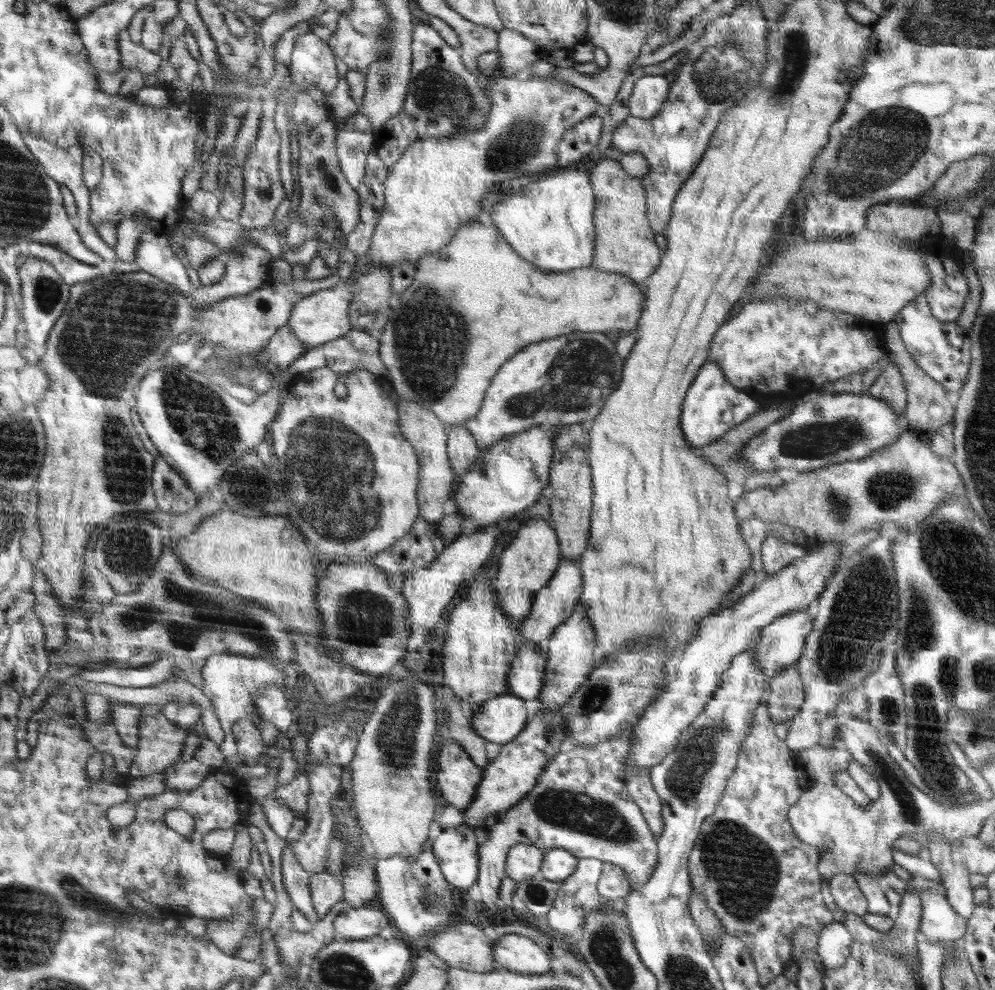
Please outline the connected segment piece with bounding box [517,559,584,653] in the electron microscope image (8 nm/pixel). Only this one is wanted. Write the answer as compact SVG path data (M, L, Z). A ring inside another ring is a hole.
M563 560L549 584L540 589L532 606L530 616L522 621L522 629L517 634L517 640L535 642L546 653L546 644L554 636L555 630L563 625L573 613L575 605L583 592L584 578L582 569L575 560Z

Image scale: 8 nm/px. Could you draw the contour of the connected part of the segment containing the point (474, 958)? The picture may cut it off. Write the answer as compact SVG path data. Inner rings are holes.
M460 922L446 932L440 932L430 938L429 949L436 954L440 960L444 960L451 968L475 971L488 974L496 972L495 960L493 957L493 946L495 941L487 937L480 925L469 922Z

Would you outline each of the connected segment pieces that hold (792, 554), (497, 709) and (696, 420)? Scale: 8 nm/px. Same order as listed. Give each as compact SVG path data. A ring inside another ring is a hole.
M775 536L766 537L761 546L763 567L768 576L775 575L785 566L790 566L794 561L800 560L806 553L804 546L786 542Z
M504 694L491 701L471 718L472 731L488 742L506 745L527 728L525 702L516 695Z
M707 360L689 386L682 405L680 426L683 437L689 446L695 448L710 444L733 426L756 414L757 408L758 402L726 380L721 366L715 360Z

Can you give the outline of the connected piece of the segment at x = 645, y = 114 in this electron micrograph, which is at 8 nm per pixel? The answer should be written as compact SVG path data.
M664 74L639 78L629 98L630 115L645 119L655 117L668 98L670 87Z

